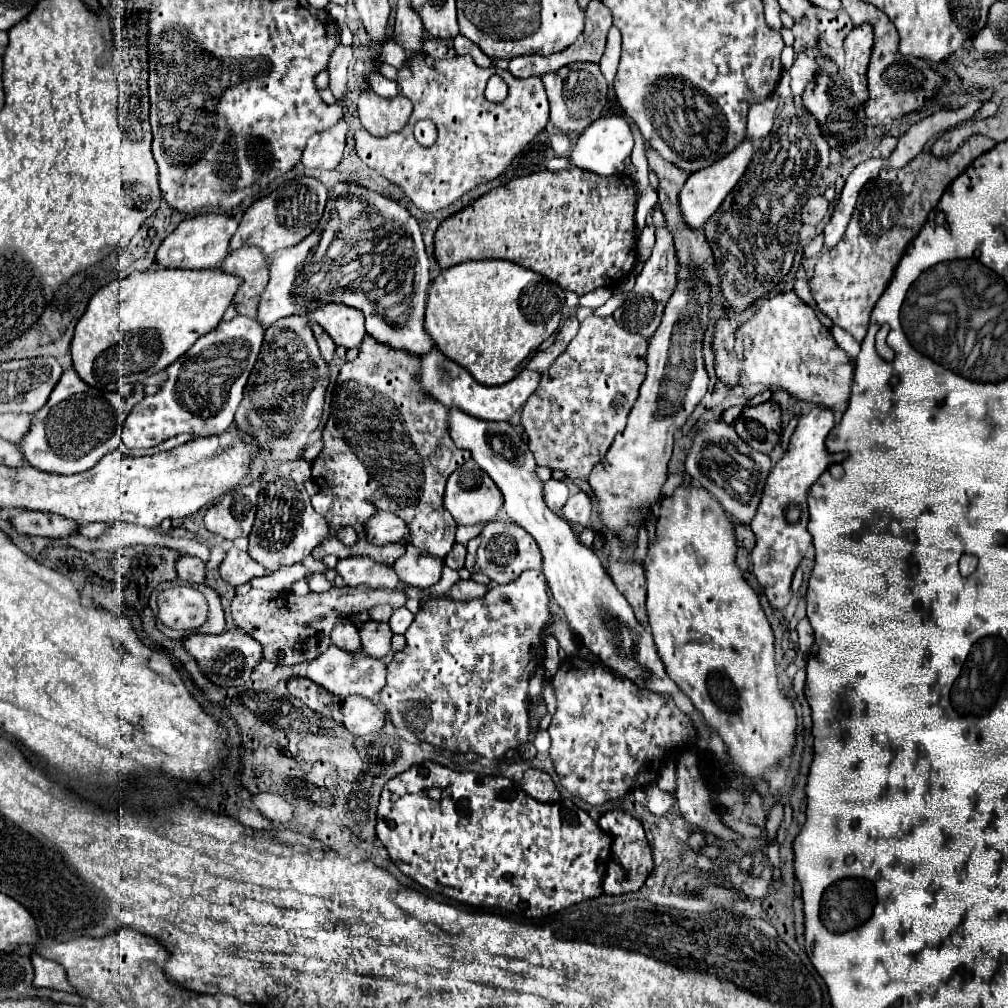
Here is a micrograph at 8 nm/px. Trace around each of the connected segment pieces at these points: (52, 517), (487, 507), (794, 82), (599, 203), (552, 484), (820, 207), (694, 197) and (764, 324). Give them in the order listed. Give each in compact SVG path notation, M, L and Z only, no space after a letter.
M23 510L17 516L13 516L11 526L25 536L41 536L41 538L65 538L73 532L77 532L77 524L73 520L61 518L57 514L45 514L45 512L29 512Z
M469 460L449 476L445 496L443 496L443 506L451 512L457 524L485 524L485 522L491 522L501 510L503 494L495 486L495 482L489 478L489 474L485 474L477 466L477 462Z
M799 54L795 64L787 70L791 76L791 90L795 96L801 96L805 86L813 80L813 74L817 70L817 62L809 54Z
M565 168L561 172L545 170L523 178L515 178L505 186L493 188L491 192L483 194L459 214L447 218L435 234L435 258L441 268L451 268L467 260L509 260L545 278L553 274L555 284L579 296L597 288L613 286L625 274L629 274L637 262L637 194L627 180L627 176L599 176L581 168Z
M551 478L549 482L545 482L543 494L545 494L545 502L551 506L551 510L561 512L561 508L565 506L565 502L569 498L569 488L565 482Z
M815 196L803 208L801 220L803 224L819 224L827 216L827 212L829 212L829 200L825 196Z
M747 140L747 142L741 142L741 146L737 146L737 150L733 154L727 154L725 158L721 158L713 166L697 170L697 172L693 172L687 178L687 182L685 182L685 186L683 186L681 194L679 194L679 208L681 208L683 222L691 230L703 230L705 222L717 212L717 208L721 206L721 202L725 200L725 196L729 194L729 190L733 190L733 186L743 176L747 164L751 162L751 156L753 156L753 146Z
M793 290L773 294L759 300L757 314L739 330L745 376L751 384L781 386L799 400L845 412L853 384L853 360L837 346L829 328L819 322L813 308Z

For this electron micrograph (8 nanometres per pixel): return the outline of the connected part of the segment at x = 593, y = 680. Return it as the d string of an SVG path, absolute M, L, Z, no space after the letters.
M565 658L551 678L551 686L557 696L557 712L551 720L551 760L565 790L593 806L607 802L609 798L623 798L635 788L653 784L659 774L659 764L665 762L667 752L695 740L695 728L687 714L683 714L669 694L657 694L639 688L627 678L617 680L611 672L583 658Z

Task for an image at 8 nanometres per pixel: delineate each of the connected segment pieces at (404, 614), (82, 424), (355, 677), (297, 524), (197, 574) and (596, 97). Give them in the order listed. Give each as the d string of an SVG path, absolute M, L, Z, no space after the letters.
M399 608L393 610L393 614L389 620L389 626L393 634L405 634L407 626L415 620L415 614L409 612L407 608Z
M65 370L47 404L33 414L33 424L21 438L19 448L25 460L37 470L49 474L79 474L91 470L105 454L115 450L115 438L125 416L125 400L119 394L93 390L77 378L75 370Z
M331 644L329 650L325 654L321 654L321 658L309 662L307 678L311 678L315 684L323 686L325 690L329 690L331 694L335 694L339 698L345 698L345 696L351 696L351 694L375 698L381 692L381 688L385 686L385 674L387 674L385 668L387 666L375 656L369 656L365 652L353 654L349 650L341 650L341 648Z
M303 458L283 462L275 468L269 468L261 476L257 518L249 534L249 556L271 572L301 562L331 532L325 518L321 518L321 514L317 514L311 506L311 498L305 490L305 482L309 480L311 462Z
M189 554L179 556L175 568L177 568L177 576L181 580L187 580L191 584L203 584L205 582L205 562L195 558L195 556L189 556Z
M569 64L563 66L561 70L553 72L553 74L543 74L541 76L547 96L549 96L549 106L551 106L551 114L549 114L549 122L559 128L563 134L581 134L585 128L591 126L593 120L597 120L607 104L607 82L599 70L597 64Z

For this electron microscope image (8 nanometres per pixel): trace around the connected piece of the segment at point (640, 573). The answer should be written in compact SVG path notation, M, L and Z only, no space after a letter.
M633 560L625 562L611 562L609 576L615 582L617 590L629 600L633 606L637 620L647 626L647 612L645 612L645 598L647 598L647 582L645 582L645 566Z

